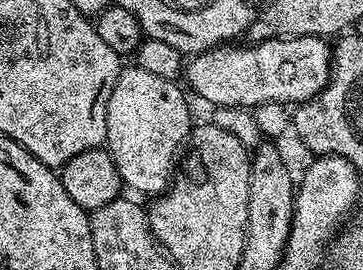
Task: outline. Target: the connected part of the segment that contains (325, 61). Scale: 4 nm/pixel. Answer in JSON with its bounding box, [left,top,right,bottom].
[184,35,332,109]

